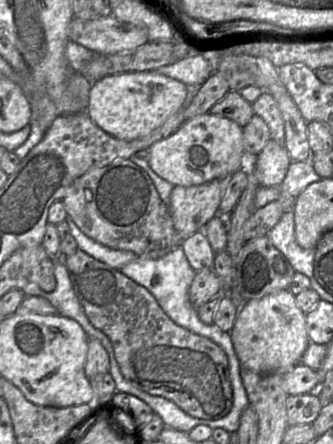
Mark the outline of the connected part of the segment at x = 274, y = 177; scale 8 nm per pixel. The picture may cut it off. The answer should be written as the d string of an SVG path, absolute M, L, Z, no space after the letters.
M270 139L253 159L254 173L260 186L280 186L292 160L285 146Z

